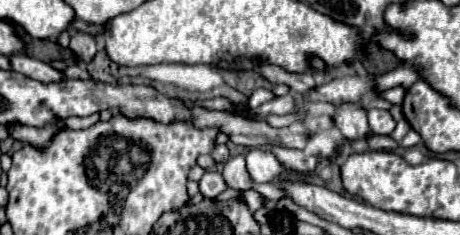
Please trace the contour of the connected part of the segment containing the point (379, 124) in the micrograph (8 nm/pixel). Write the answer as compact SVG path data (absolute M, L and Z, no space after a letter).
M368 110L368 124L374 134L392 134L396 128L396 122L388 110Z

